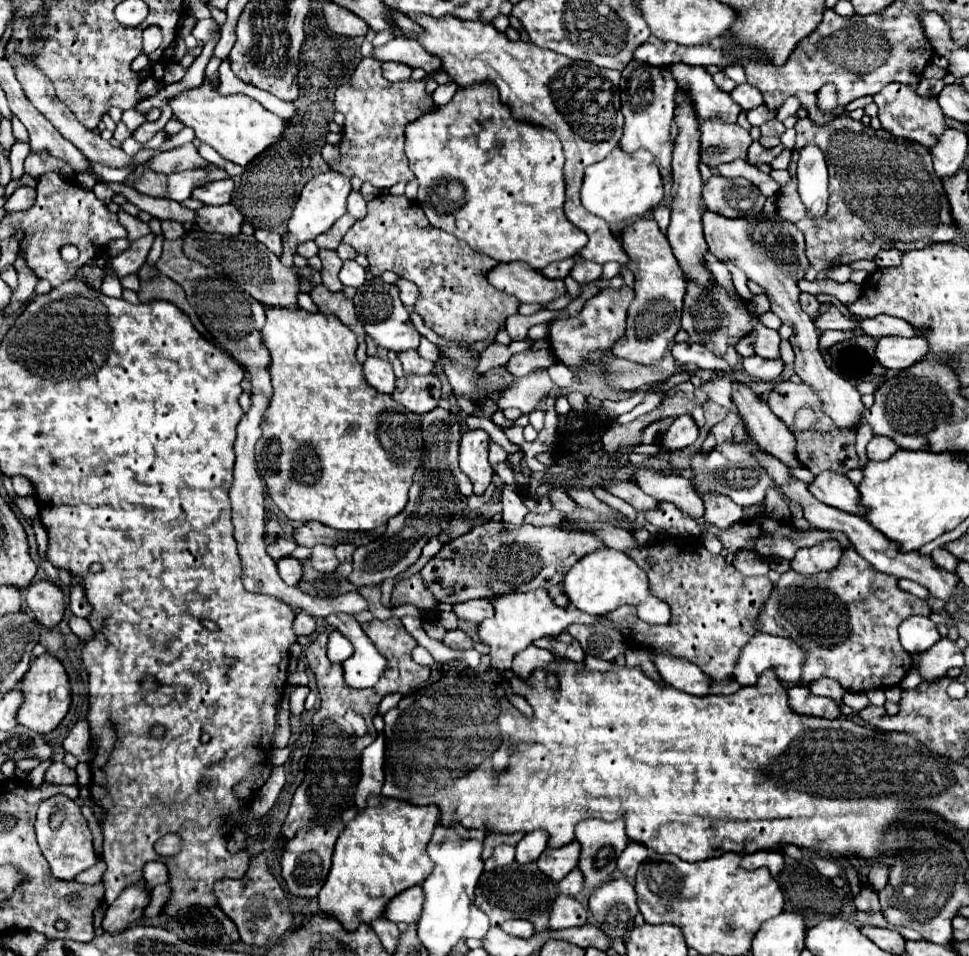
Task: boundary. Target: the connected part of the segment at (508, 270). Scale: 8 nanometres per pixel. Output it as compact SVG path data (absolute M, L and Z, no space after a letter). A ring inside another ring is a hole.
M501 262L487 278L493 286L517 296L525 304L549 304L567 292L563 280L543 278L543 274L531 270L527 262Z

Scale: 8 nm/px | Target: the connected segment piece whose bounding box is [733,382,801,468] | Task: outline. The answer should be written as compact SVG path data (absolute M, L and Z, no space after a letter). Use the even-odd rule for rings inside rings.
M733 382L733 404L737 406L737 414L741 416L745 430L749 438L767 454L779 458L787 468L799 468L801 464L797 462L797 450L795 450L795 436L793 432L771 412L771 408L747 386L741 382Z

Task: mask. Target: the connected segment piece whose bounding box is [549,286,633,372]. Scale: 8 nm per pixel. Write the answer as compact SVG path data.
M627 286L619 290L607 288L599 296L587 300L577 318L555 320L549 328L549 336L551 336L551 350L555 352L557 360L569 366L573 372L577 372L577 368L581 368L583 360L591 352L607 352L625 334L625 324L627 324L625 318L631 300L633 300L633 290Z

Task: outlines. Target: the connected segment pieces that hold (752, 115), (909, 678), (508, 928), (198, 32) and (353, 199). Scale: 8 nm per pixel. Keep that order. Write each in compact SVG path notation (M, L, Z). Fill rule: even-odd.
M763 104L747 112L747 120L751 122L751 126L761 126L773 118L775 118L775 114L771 114L771 110L767 110L767 106L763 106Z
M913 666L899 685L902 689L911 689L917 687L922 681L919 672L917 672L917 669Z
M509 920L501 928L507 934L517 936L517 938L531 938L535 934L535 926L531 926L531 922L527 922L527 920Z
M201 20L201 24L197 24L197 26L193 28L193 36L195 36L197 40L207 42L207 40L211 38L211 28L213 28L213 20Z
M351 192L347 198L347 212L355 218L361 220L367 214L367 202L363 200L363 196L359 192Z

